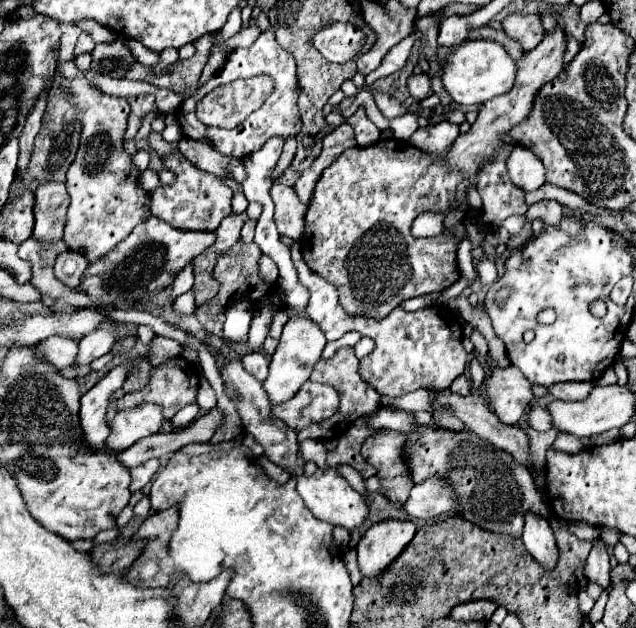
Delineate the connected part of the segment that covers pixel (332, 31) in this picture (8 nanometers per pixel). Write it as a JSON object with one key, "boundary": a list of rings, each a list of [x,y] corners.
{"boundary":[[[345,22],[327,24],[313,38],[313,46],[317,50],[325,50],[325,58],[331,58],[331,62],[347,62],[355,58],[363,42],[365,42],[363,32],[357,30],[353,24]]]}

